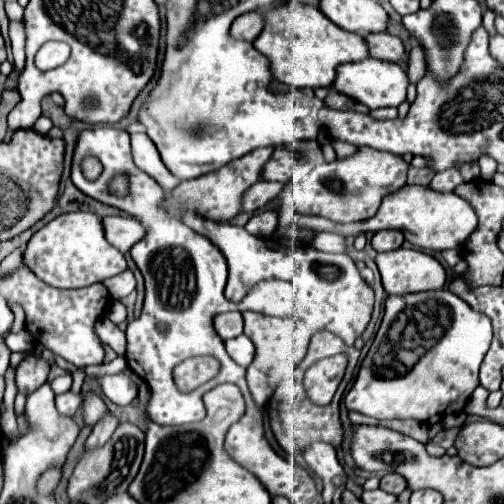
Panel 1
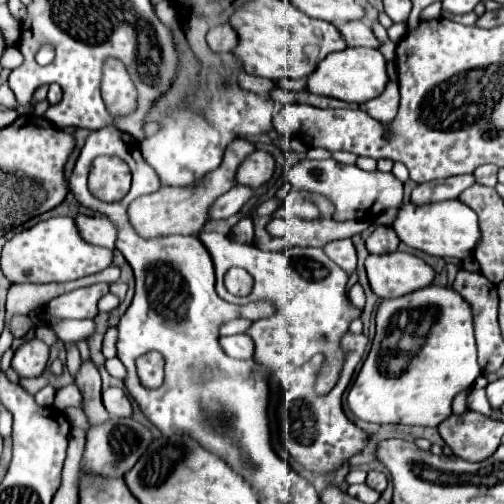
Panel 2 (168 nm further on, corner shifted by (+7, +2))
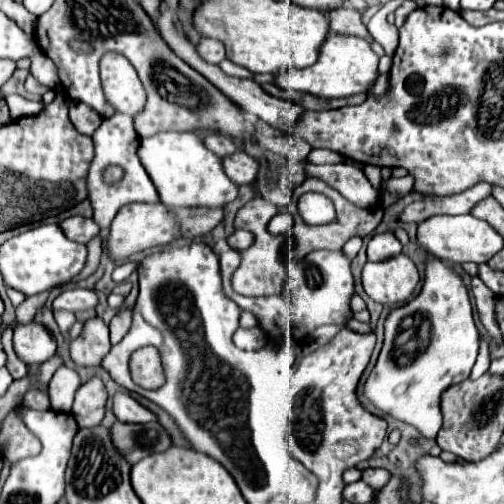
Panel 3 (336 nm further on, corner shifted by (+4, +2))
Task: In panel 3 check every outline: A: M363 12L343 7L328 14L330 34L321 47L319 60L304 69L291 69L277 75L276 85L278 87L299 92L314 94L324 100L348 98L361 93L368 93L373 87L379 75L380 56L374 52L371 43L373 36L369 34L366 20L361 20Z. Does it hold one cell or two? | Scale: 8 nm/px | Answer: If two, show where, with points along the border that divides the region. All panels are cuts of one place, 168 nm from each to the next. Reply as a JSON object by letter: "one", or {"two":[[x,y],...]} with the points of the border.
{"A":{"two":[[330,33],[357,35],[370,43]]}}

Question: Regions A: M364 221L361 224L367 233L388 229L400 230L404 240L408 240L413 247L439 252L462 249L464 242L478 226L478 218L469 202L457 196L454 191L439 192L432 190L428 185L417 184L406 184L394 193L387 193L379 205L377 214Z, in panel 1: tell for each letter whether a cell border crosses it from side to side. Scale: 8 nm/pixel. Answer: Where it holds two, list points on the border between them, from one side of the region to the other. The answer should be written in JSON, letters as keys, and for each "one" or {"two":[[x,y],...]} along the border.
{"A":"one"}

